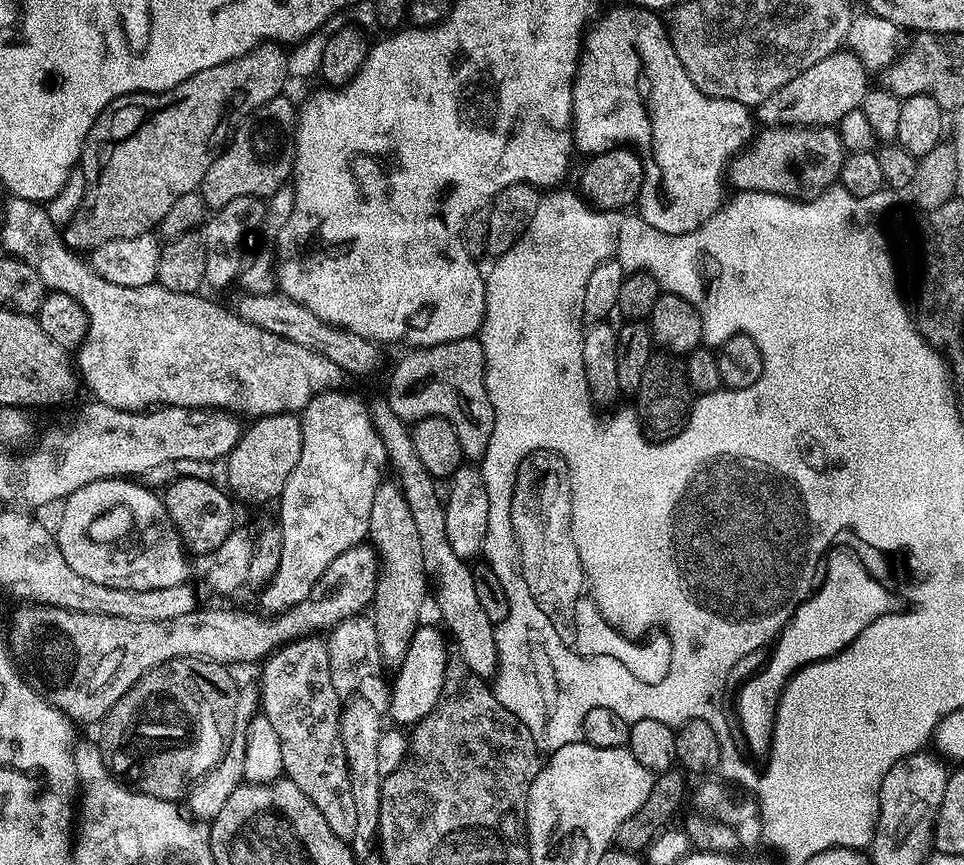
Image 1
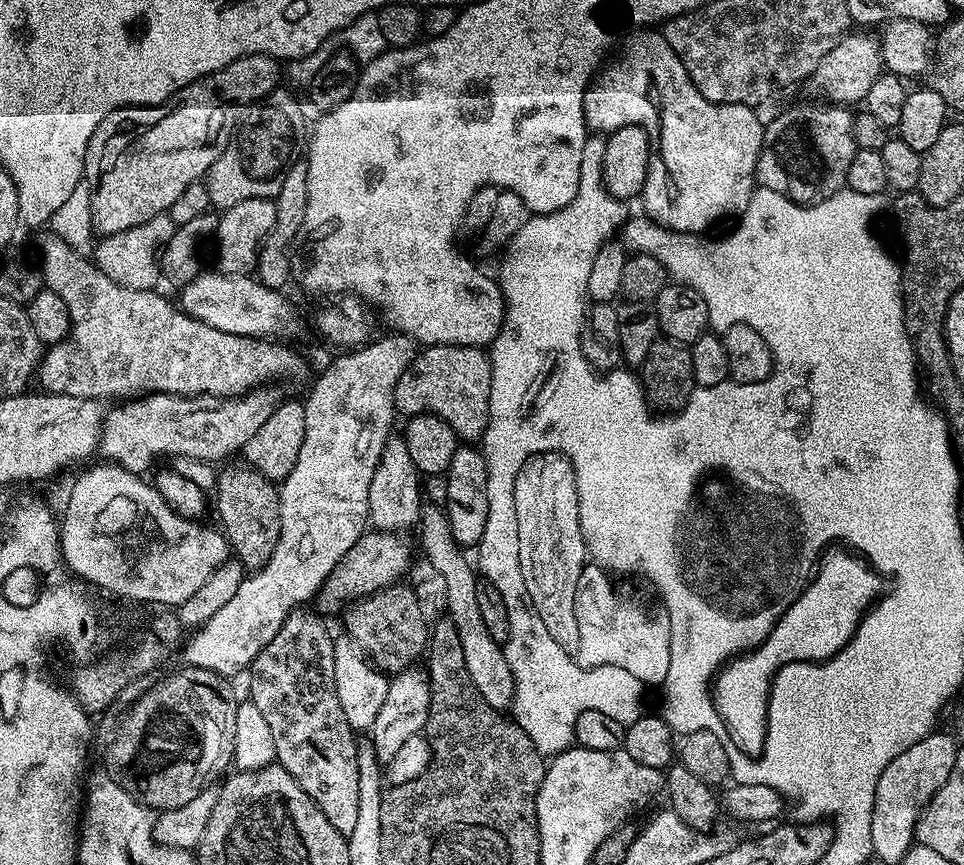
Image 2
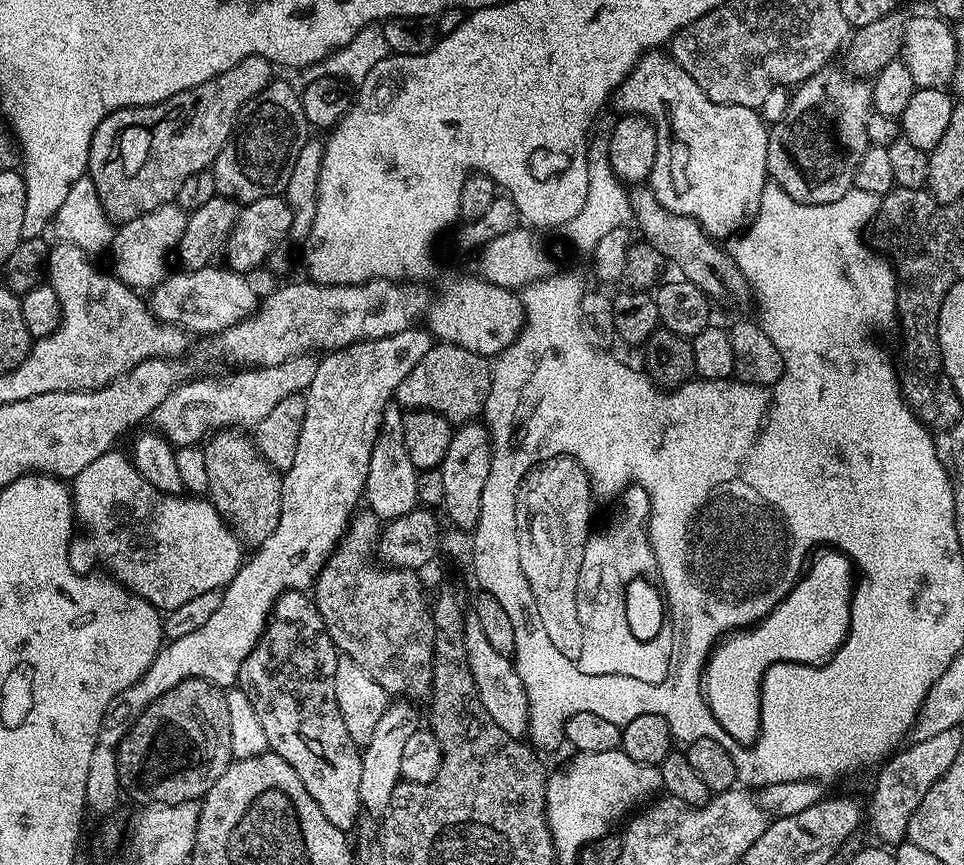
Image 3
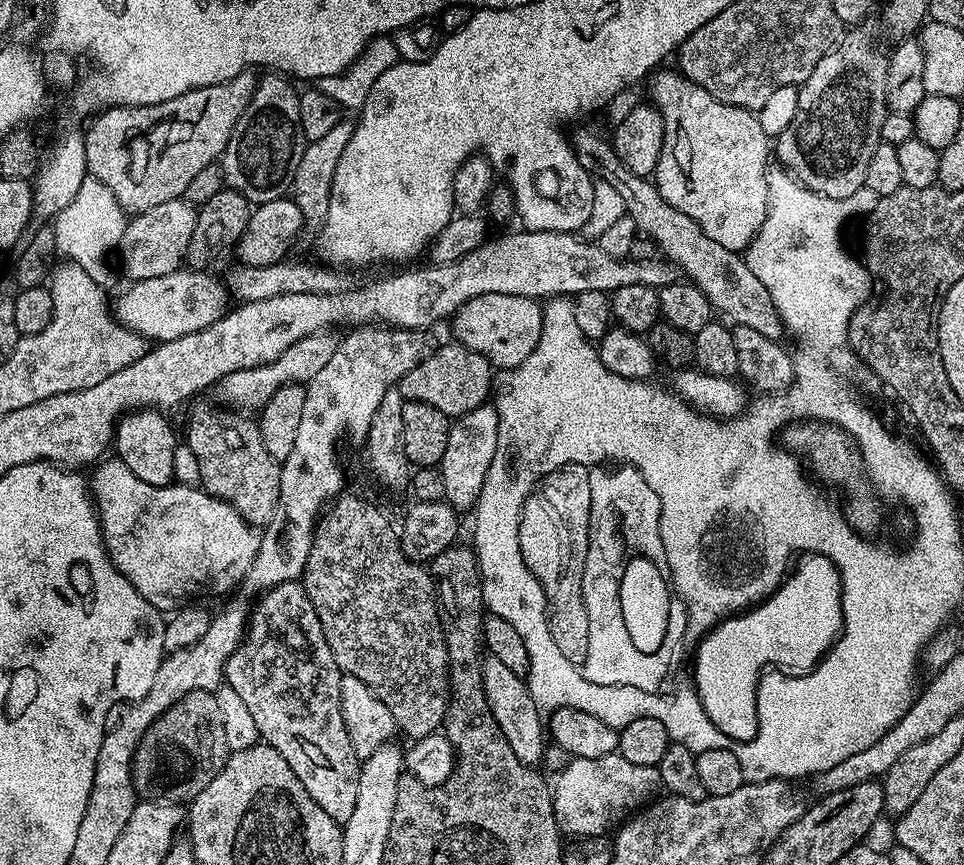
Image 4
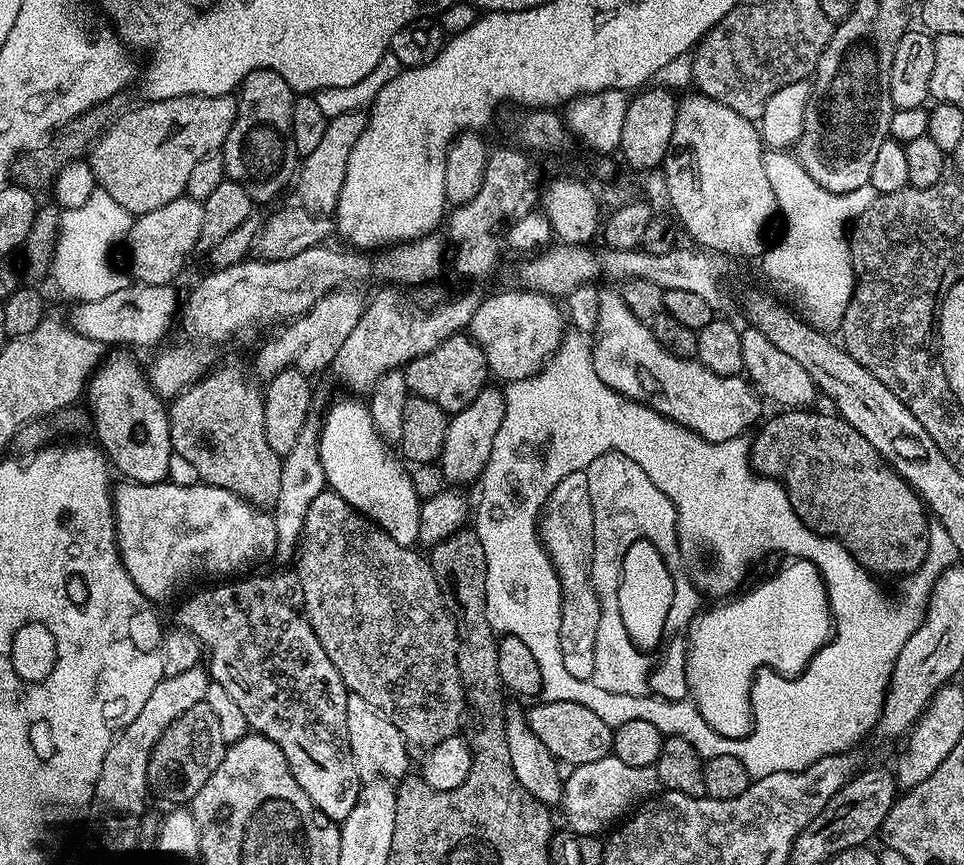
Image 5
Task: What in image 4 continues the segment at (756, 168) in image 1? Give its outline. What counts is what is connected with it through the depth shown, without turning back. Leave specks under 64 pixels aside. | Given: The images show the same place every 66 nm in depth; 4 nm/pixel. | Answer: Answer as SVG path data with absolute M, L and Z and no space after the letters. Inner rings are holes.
M872 22L849 27L837 40L836 47L825 54L818 66L814 66L814 74L799 85L794 118L774 140L774 156L780 159L777 160L779 167L789 172L802 186L831 200L850 198L854 190L864 187L866 169L870 166L874 150L882 143L882 122L889 113L886 102L887 69L888 56L880 49L880 40Z

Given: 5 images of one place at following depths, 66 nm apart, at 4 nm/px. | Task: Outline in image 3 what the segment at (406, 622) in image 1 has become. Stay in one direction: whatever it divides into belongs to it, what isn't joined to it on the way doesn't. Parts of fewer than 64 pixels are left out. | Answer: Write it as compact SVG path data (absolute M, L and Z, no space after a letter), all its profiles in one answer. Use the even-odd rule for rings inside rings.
M395 402L388 404L380 423L380 433L374 442L374 450L370 454L370 470L366 474L363 499L371 512L384 522L397 520L418 506L418 470L414 462L410 462L410 454L406 454L406 442L402 438L403 425L404 412L400 405Z

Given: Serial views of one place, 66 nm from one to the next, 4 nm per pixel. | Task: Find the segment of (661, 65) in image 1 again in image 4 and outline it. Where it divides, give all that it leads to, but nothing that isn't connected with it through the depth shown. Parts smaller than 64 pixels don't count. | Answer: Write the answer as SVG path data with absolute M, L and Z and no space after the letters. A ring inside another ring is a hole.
M657 71L651 77L652 88L650 84L651 103L662 114L664 123L662 154L658 158L654 183L662 198L670 202L674 210L690 214L690 218L694 218L694 222L698 222L698 226L702 226L702 230L710 234L710 238L714 238L714 242L726 246L726 250L743 253L751 246L752 239L758 234L768 213L766 174L770 167L770 137L766 130L762 130L757 113L750 112L747 108L730 106L706 94L702 86L679 71L664 71Z

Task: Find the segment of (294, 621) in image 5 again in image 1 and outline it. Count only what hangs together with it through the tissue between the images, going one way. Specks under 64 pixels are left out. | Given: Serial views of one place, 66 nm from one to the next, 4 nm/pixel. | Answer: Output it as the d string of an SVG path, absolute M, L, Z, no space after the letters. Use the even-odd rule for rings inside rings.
M311 634L302 636L296 640L290 640L286 644L281 644L276 651L271 653L263 661L264 669L260 672L260 696L258 695L258 704L262 709L262 714L266 718L270 718L270 726L274 726L274 731L278 733L278 742L282 742L282 766L284 767L283 775L287 779L294 782L294 786L298 786L298 790L302 790L302 794L306 794L306 798L310 798L310 802L314 802L314 806L318 806L318 814L322 814L322 818L326 818L326 826L330 826L330 830L334 830L334 834L338 834L338 838L351 841L354 838L354 829L358 822L354 807L354 798L350 794L350 774L348 773L348 763L346 762L346 750L342 744L340 737L340 717L342 715L342 697L334 690L334 682L330 682L330 654L328 653L328 645L319 635Z

